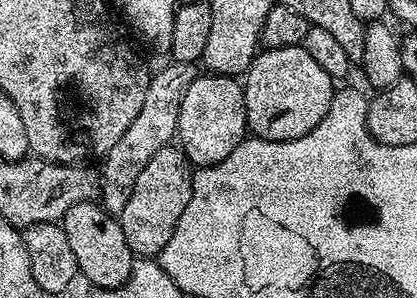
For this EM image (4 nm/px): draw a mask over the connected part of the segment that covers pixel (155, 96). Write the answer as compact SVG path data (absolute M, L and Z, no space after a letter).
M175 62L169 63L169 65L169 68L162 69L157 76L155 73L149 79L146 86L146 98L142 101L142 110L138 110L138 118L134 118L134 122L130 122L126 134L122 134L122 138L118 138L118 142L114 142L114 146L109 150L107 156L103 157L104 197L102 197L102 203L106 211L113 214L120 213L126 206L126 201L130 198L130 190L134 190L134 182L138 182L138 174L142 174L146 162L150 162L150 158L154 158L154 154L158 154L158 150L169 147L177 135L180 100L194 79L194 68L190 64L177 64Z

